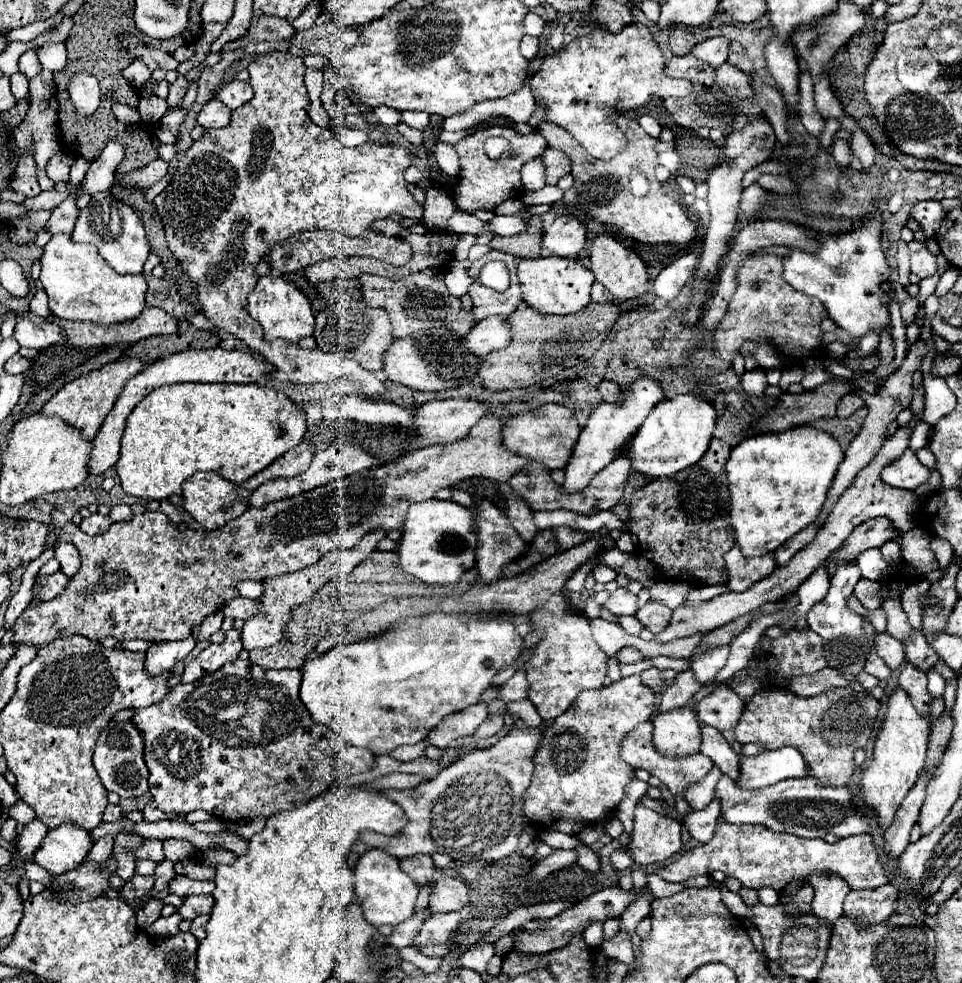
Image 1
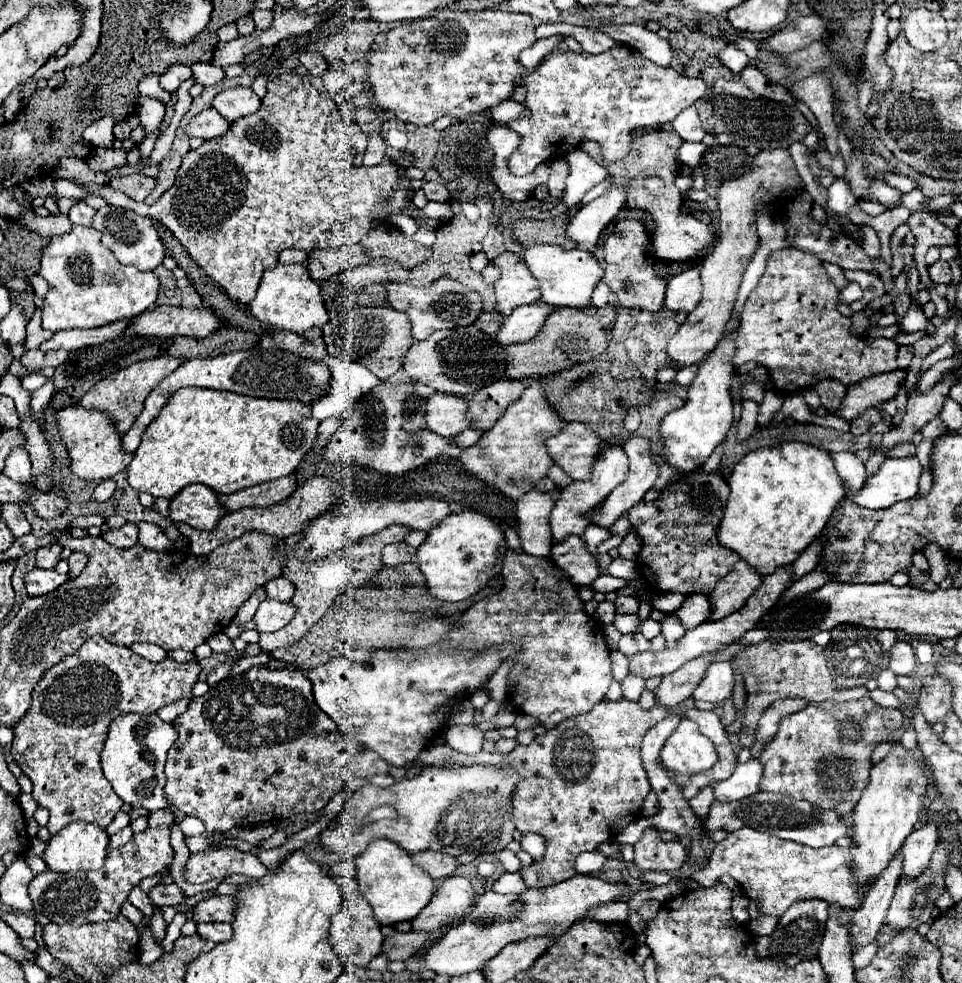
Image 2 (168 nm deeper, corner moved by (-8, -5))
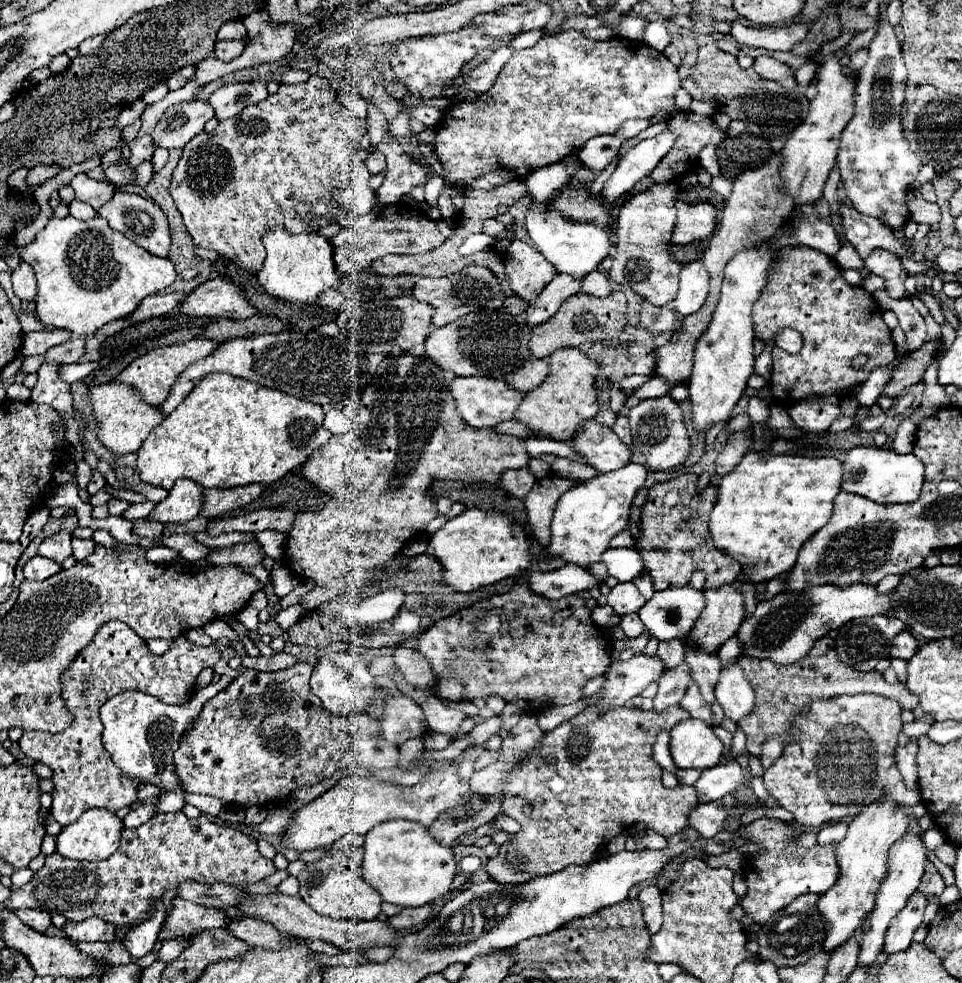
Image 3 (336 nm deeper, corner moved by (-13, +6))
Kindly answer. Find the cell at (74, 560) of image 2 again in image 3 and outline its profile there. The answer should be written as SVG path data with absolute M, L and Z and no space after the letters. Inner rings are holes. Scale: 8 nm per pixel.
M73 537L73 557L75 557L77 561L89 557L93 551L95 551L95 541L93 541L93 539L85 541L85 539Z

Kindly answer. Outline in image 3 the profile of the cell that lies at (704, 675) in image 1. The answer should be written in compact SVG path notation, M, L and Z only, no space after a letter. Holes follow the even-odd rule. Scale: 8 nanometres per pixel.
M737 663L721 671L719 683L715 687L715 697L725 715L735 723L755 707L753 687L749 685L743 669Z

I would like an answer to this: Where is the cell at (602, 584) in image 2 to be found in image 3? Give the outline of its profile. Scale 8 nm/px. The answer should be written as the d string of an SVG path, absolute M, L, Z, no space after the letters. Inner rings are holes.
M565 565L563 569L547 571L547 573L541 573L537 569L529 571L527 585L533 593L537 593L541 597L561 599L565 595L585 591L585 589L597 585L597 583L587 569L581 569L581 567L575 567L575 565Z

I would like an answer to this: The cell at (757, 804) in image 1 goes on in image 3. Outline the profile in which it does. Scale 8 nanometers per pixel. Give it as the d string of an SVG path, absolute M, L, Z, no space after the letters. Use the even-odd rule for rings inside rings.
M727 795L723 799L709 801L709 803L699 803L697 809L689 813L689 827L693 827L703 839L711 839L719 833L723 821L729 815L729 809L737 805L741 803L735 799L735 795Z

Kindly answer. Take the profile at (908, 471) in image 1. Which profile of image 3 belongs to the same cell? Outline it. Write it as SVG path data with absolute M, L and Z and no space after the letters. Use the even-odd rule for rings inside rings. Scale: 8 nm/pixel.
M855 447L843 459L841 491L863 495L875 503L911 503L919 497L925 481L923 463L913 455L899 455L881 447Z

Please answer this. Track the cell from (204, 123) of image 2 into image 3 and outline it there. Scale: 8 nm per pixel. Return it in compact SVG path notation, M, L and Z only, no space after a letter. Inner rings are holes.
M193 99L177 103L169 107L155 125L151 133L153 145L165 149L183 149L187 141L201 133L203 125L213 117L213 109L205 101Z

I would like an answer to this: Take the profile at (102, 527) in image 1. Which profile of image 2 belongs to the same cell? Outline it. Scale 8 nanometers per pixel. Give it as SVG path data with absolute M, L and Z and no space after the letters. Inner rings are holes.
M126 522L120 528L114 528L114 530L104 532L102 538L108 544L116 546L116 548L130 548L130 546L134 546L138 542L138 528L134 524L130 524L130 522Z

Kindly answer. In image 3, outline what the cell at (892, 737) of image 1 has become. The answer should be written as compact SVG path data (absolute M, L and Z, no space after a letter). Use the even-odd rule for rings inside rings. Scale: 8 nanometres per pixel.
M889 799L867 805L849 823L847 837L835 849L835 857L839 865L839 879L817 901L817 911L827 921L827 937L823 941L823 949L827 953L845 945L853 937L853 933L863 925L867 913L873 909L873 897L879 889L879 883L881 879L885 879L887 853L891 845L907 831L907 827L909 827L909 817L905 809L895 805Z

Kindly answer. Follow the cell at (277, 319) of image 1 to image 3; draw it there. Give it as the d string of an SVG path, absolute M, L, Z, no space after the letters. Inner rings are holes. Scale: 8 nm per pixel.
M281 227L269 229L263 237L263 247L267 257L257 277L269 295L289 303L315 303L321 291L339 283L339 273L333 261L333 245L317 231L293 235Z

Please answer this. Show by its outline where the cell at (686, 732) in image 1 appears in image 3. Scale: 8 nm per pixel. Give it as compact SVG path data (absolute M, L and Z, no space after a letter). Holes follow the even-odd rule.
M687 719L671 729L671 757L679 769L709 769L719 763L723 743L715 737L713 727Z

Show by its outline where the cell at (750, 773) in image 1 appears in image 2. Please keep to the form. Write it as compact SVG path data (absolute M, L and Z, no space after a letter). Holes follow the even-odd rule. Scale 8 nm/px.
M752 758L744 764L738 764L734 774L728 780L716 782L714 792L716 800L730 802L730 800L740 800L746 796L752 796L760 790L760 780L764 778L764 766Z

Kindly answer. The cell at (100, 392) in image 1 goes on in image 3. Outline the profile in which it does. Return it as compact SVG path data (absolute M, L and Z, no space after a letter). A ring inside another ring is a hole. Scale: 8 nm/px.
M199 337L199 339L191 339L185 343L177 343L177 345L169 345L169 347L159 347L149 351L147 355L135 359L117 379L123 383L133 385L135 389L141 391L143 399L151 405L161 405L165 401L165 397L169 395L169 389L173 387L173 383L177 381L177 377L197 359L207 357L209 353L213 353L219 347L217 341L211 341L207 337Z

